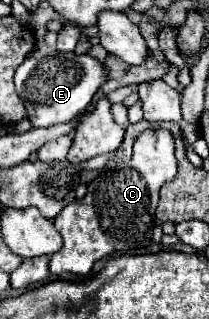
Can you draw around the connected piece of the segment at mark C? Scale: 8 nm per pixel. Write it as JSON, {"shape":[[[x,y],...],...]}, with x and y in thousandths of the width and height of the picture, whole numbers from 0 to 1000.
{"shape":[[[785,401],[699,408],[651,433],[641,464],[651,464],[651,483],[632,489],[622,508],[574,508],[574,514],[555,514],[536,527],[488,533],[469,545],[469,558],[421,577],[421,608],[392,627],[364,627],[364,633],[325,639],[258,683],[258,708],[297,734],[306,771],[297,771],[287,790],[268,790],[239,809],[239,853],[249,859],[297,859],[297,853],[421,859],[440,846],[440,834],[498,803],[526,803],[545,790],[660,796],[660,784],[727,765],[727,721],[737,721],[737,671],[746,671],[746,646],[756,646],[756,602],[794,571],[833,564],[833,552],[852,545],[852,520],[842,520],[842,495],[833,495],[833,426]]]}

